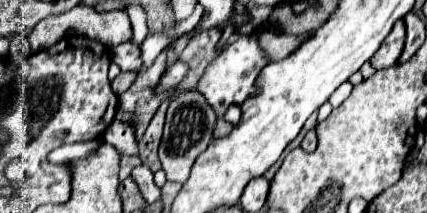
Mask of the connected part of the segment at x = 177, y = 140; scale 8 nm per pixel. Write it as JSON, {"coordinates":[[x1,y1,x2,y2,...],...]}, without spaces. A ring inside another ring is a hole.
{"coordinates":[[196,89,178,91,174,95,174,99,168,105,164,137,160,143,160,161,162,161,162,169,166,171,168,181,184,183,188,179,192,163,214,139,212,137,214,127,216,127,216,113,208,105,208,101,204,101,204,97,200,97,200,93,196,93]]}

